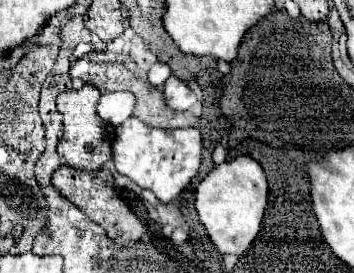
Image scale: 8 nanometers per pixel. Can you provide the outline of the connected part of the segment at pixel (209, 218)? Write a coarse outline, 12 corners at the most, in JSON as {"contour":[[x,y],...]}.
{"contour":[[248,155],[216,165],[195,208],[220,253],[260,231],[268,183]]}

